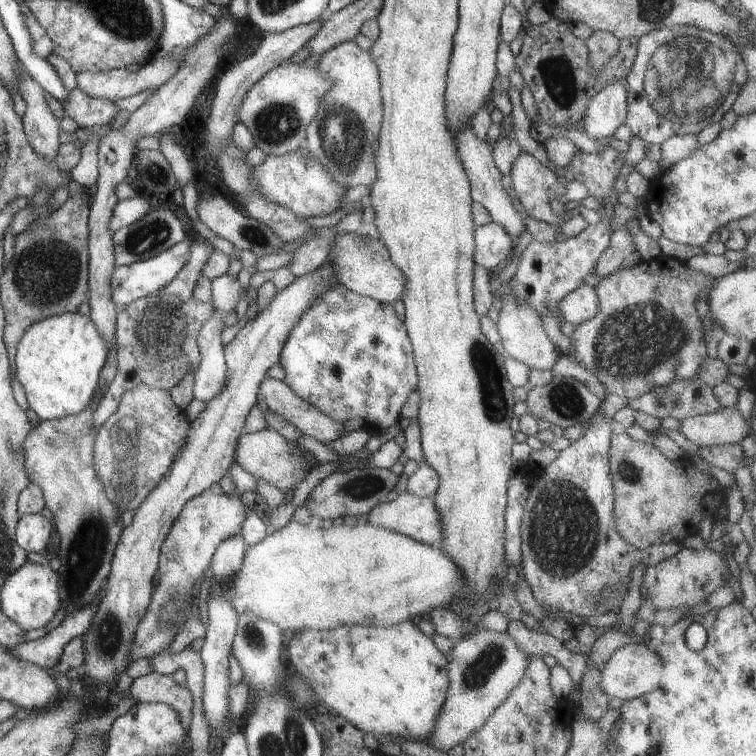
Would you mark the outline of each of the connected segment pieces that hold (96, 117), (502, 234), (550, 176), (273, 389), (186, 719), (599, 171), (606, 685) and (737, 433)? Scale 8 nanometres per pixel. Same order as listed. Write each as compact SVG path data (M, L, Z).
M76 87L62 102L65 116L70 116L80 127L93 127L110 122L118 110L115 101L97 99L81 92Z
M492 220L484 224L477 224L474 238L473 257L475 263L489 270L489 273L501 268L513 250L513 240L506 229Z
M522 150L514 161L511 178L515 196L530 217L554 227L563 223L550 209L552 190L558 184L558 176L552 168Z
M264 377L258 396L264 399L272 413L293 424L302 435L314 437L318 442L332 442L346 433L343 423L332 420L309 402L303 401L286 381Z
M153 671L151 674L135 679L128 694L131 697L136 698L138 703L164 703L170 705L178 711L186 729L191 725L193 694L187 687L183 688L182 686L179 686L172 679L172 675L161 675L160 673Z
M608 147L608 149L606 148L599 153L587 153L586 151L578 150L571 161L569 162L568 167L573 172L574 178L586 185L586 188L589 190L589 196L594 196L594 198L597 198L600 202L606 201L607 197L611 197L613 199L613 207L609 209L611 212L614 209L614 206L619 204L617 201L618 195L616 196L614 193L612 193L612 189L614 187L614 183L616 182L616 178L619 176L620 169L627 163L625 153L612 147Z
M631 643L615 650L601 671L601 691L625 701L649 693L661 680L659 660L660 655L644 643Z
M735 407L680 420L682 436L700 447L745 444L750 433L746 420Z

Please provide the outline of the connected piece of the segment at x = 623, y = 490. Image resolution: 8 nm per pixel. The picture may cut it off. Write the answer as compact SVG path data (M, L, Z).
M626 433L611 436L609 465L617 531L639 549L668 541L687 543L700 522L708 516L716 518L721 504L726 502L718 479L699 471L688 457L668 460L655 445L634 440Z

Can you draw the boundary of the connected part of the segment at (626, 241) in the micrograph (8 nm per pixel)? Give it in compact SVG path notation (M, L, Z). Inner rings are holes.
M624 225L611 234L607 249L600 255L592 273L605 277L623 267L622 263L635 251L634 241Z

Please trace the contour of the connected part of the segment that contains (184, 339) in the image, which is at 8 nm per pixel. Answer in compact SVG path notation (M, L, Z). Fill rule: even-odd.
M152 293L138 298L117 313L117 373L93 412L97 430L116 412L122 395L138 385L170 391L190 371L196 372L201 356L197 343L199 330L213 315L213 303L201 303L194 297L184 303L172 295Z

